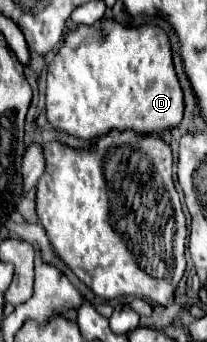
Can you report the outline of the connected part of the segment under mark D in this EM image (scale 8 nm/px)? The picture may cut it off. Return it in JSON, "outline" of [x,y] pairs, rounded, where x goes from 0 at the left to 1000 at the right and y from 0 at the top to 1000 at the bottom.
{"outline":[[[488,53],[449,70],[382,70],[353,94],[324,99],[304,135],[266,152],[246,187],[237,187],[237,211],[227,211],[227,298],[217,298],[217,327],[227,327],[227,351],[237,363],[266,374],[266,380],[295,380],[295,386],[324,386],[343,398],[372,398],[372,404],[478,404],[498,392],[527,392],[536,380],[643,380],[652,392],[778,392],[787,380],[816,380],[816,374],[845,374],[874,345],[884,345],[884,263],[865,251],[865,234],[855,234],[855,216],[845,216],[845,199],[836,199],[836,170],[826,170],[826,135],[816,135],[816,111],[807,99],[758,82],[758,76],[604,76],[604,70],[575,70],[556,58],[517,58],[517,53]]]}

